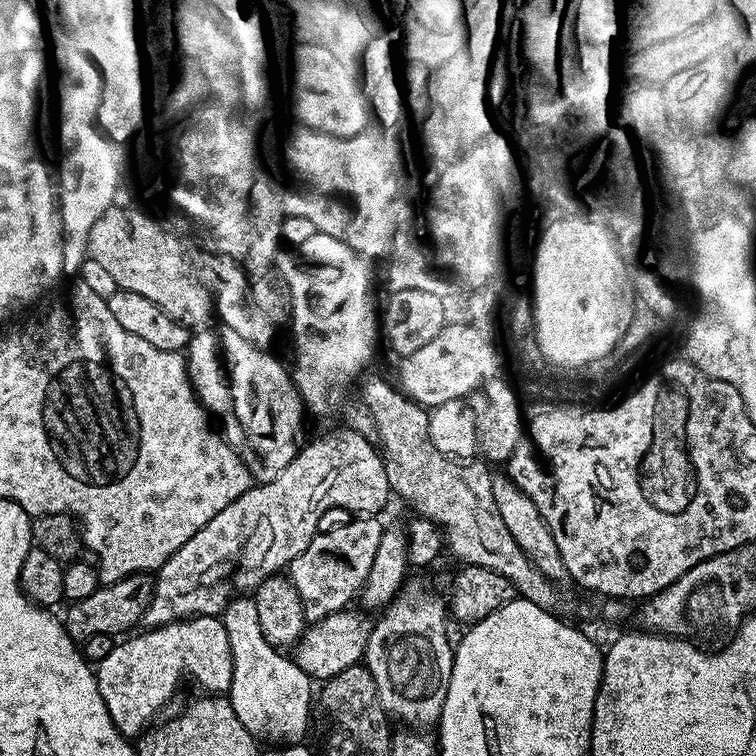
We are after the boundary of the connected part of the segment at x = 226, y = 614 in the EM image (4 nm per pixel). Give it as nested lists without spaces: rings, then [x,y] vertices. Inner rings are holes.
[[[251,595],[233,598],[225,606],[222,619],[232,655],[232,681],[226,695],[234,706],[234,714],[238,714],[238,722],[242,722],[257,741],[269,745],[301,743],[308,730],[308,711],[314,708],[312,677],[296,665],[295,659],[288,657],[287,660],[283,651],[266,642],[258,622],[258,606]]]

